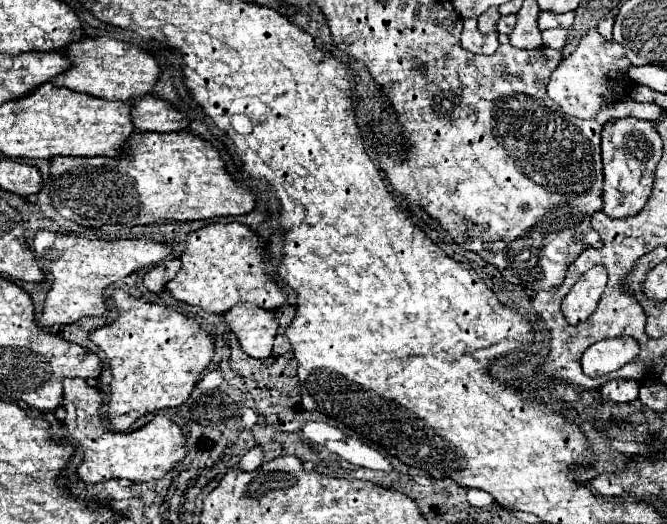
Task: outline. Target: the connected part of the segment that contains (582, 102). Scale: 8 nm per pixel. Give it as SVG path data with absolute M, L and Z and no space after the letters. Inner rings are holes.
M596 27L588 29L576 51L560 61L560 65L552 71L548 81L548 97L560 105L560 109L567 115L578 119L594 119L598 111L606 105L614 105L622 99L628 83L626 73L630 67L630 59L624 55L624 49L614 39L604 39ZM616 83L616 89L610 89L610 85Z

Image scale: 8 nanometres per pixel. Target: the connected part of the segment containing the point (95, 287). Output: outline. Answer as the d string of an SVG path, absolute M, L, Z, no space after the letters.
M36 231L34 253L40 265L52 273L54 281L44 299L40 315L42 327L68 325L86 315L104 315L104 287L142 269L150 267L170 255L170 249L150 239L86 239L74 235L62 235L52 231Z

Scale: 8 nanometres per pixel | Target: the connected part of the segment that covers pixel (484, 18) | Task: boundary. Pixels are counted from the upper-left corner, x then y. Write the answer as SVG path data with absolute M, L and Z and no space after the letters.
M490 7L488 11L484 11L480 17L478 17L478 31L480 33L492 33L496 31L496 21L500 19L500 11L498 7Z

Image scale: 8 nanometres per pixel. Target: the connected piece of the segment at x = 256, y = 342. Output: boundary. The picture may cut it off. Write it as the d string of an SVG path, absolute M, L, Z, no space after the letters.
M244 303L236 305L224 315L226 327L238 337L240 347L254 359L266 359L272 353L278 321L272 311Z

